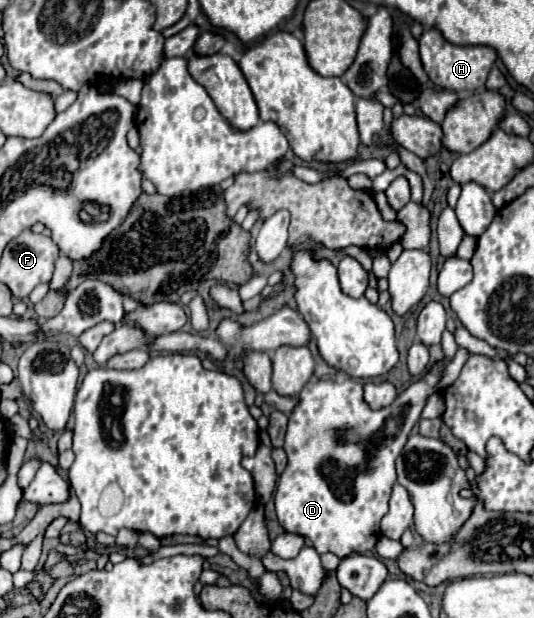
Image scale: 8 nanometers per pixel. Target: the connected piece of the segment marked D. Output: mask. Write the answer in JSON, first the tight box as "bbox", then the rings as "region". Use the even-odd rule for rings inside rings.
{"bbox":[274,364,444,560],"region":[[[436,364],[432,372],[424,374],[420,380],[412,380],[412,384],[394,400],[394,404],[384,410],[368,410],[368,406],[364,406],[360,380],[316,380],[304,386],[304,390],[298,394],[298,404],[288,418],[282,446],[286,450],[288,464],[278,478],[274,492],[278,522],[284,526],[286,532],[308,538],[318,554],[332,552],[340,560],[348,558],[354,552],[360,554],[376,546],[380,538],[378,526],[382,516],[388,512],[388,498],[396,482],[394,462],[400,456],[412,426],[418,422],[426,398],[436,392],[436,382],[442,376],[442,366],[444,364]],[[344,474],[350,476],[348,484],[344,484]]]}

